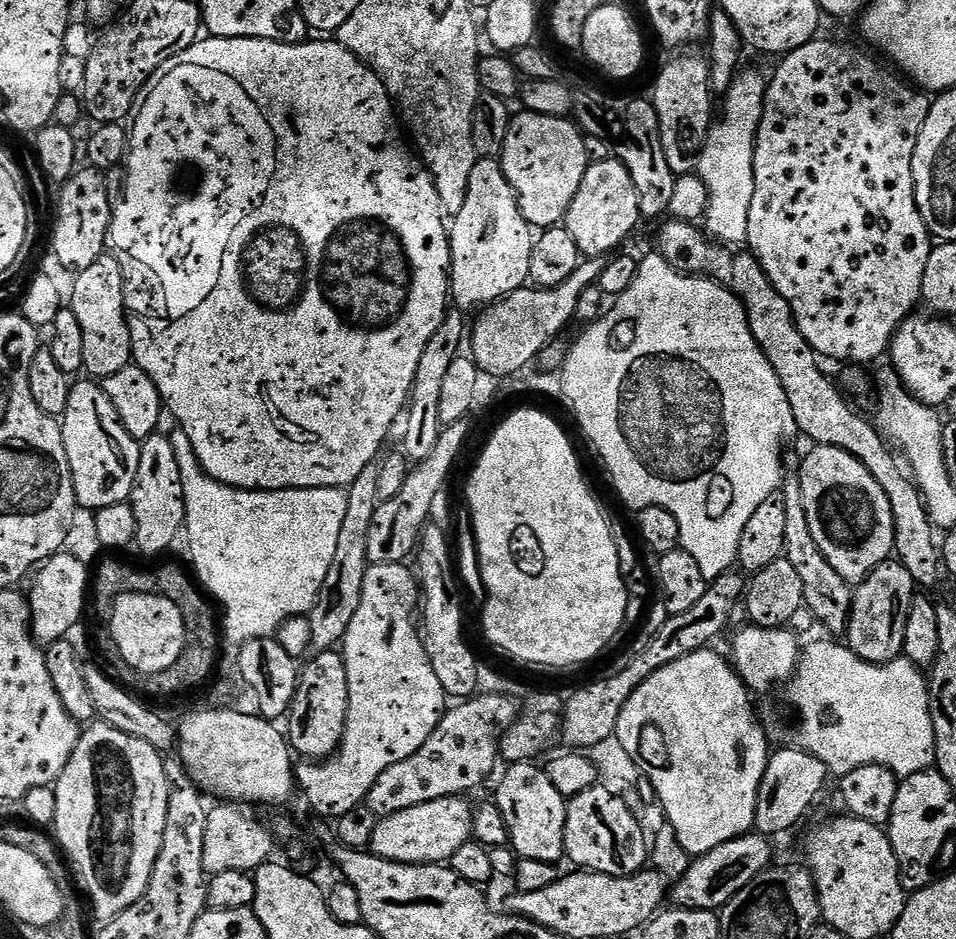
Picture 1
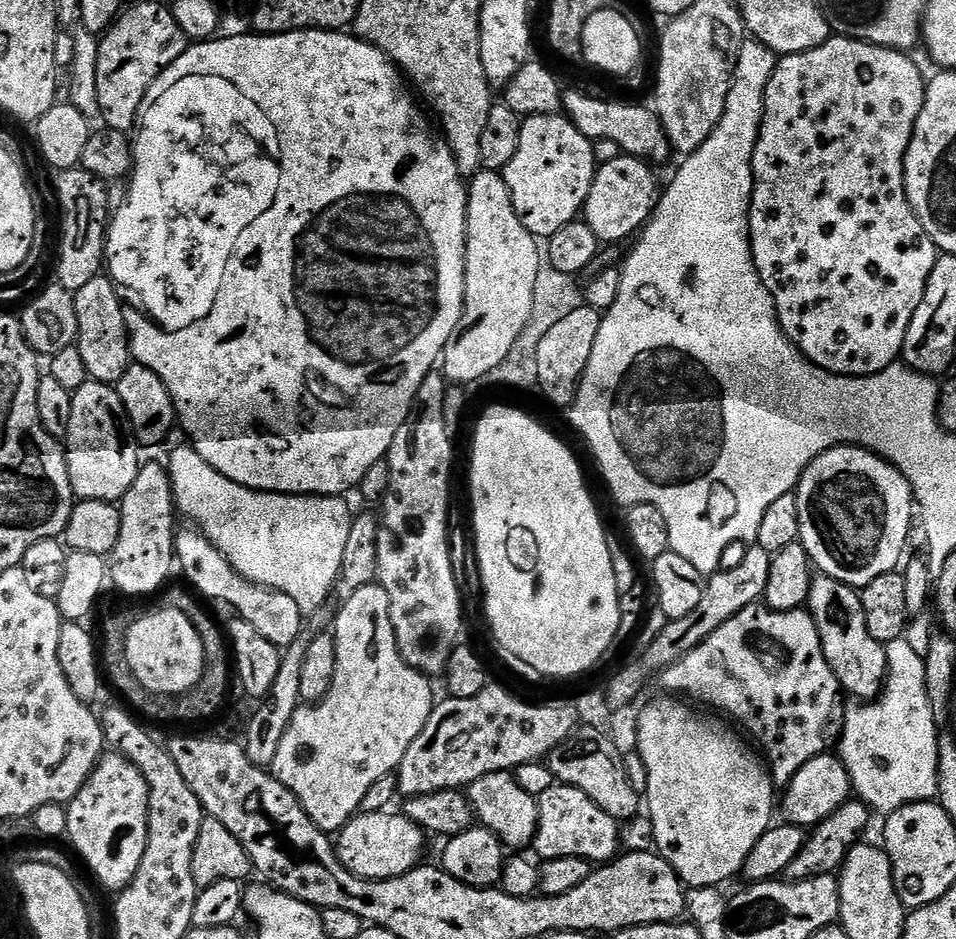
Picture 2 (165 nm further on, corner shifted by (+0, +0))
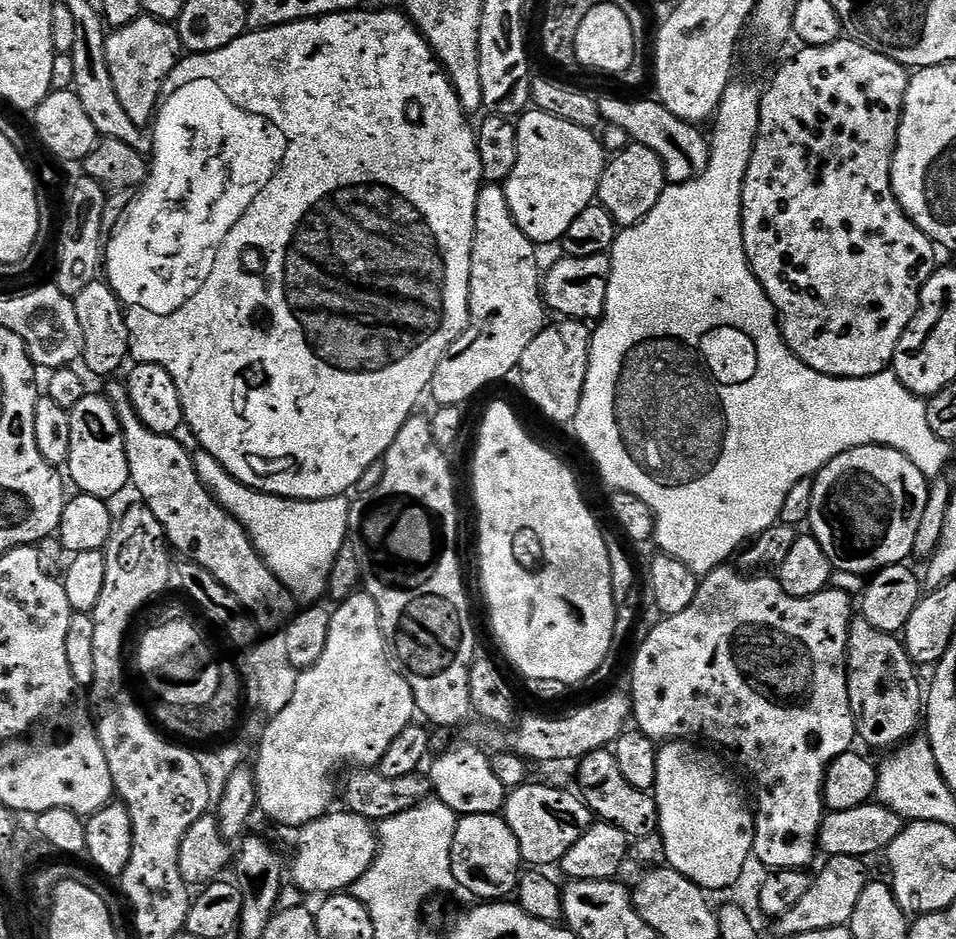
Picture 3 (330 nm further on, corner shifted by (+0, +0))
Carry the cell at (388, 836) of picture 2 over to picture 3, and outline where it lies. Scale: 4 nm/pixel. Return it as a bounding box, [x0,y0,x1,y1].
[292,810,378,894]

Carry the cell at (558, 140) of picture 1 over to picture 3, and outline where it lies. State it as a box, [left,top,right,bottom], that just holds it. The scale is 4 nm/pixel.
[502,110,606,244]

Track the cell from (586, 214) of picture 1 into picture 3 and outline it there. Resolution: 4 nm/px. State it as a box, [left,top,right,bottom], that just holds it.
[596,142,666,229]

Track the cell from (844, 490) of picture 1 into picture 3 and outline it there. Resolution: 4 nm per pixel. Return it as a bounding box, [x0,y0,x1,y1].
[806,444,929,577]

